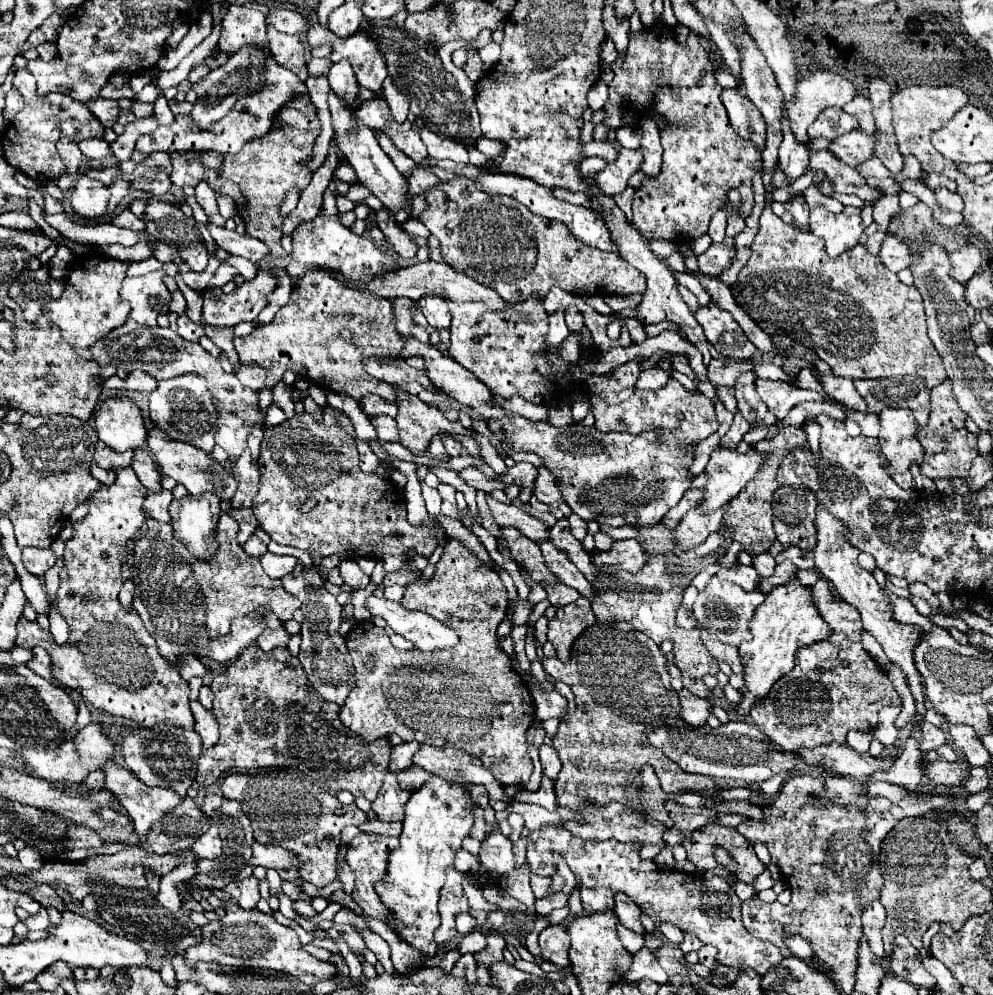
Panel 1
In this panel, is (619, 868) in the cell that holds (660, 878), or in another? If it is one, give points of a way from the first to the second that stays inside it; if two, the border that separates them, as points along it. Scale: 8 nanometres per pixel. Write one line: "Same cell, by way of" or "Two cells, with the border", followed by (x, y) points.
Same cell, by way of (635, 881)

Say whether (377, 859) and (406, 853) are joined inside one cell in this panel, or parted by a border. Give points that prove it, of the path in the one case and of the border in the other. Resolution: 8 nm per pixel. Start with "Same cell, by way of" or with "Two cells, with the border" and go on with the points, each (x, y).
Two cells, with the border (385, 922), (389, 915), (387, 908), (383, 906), (376, 893), (376, 883), (386, 877), (388, 857), (392, 851), (399, 847), (399, 838)

